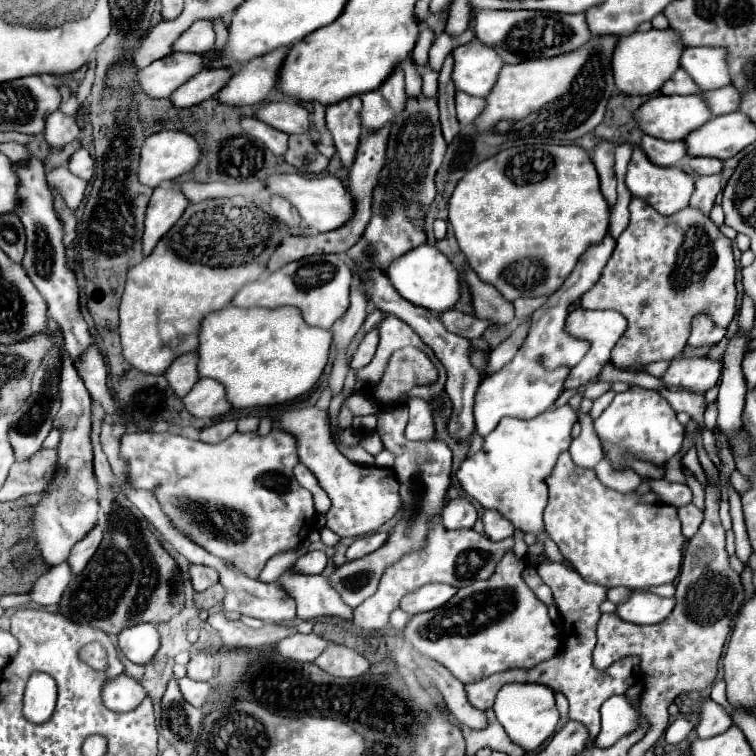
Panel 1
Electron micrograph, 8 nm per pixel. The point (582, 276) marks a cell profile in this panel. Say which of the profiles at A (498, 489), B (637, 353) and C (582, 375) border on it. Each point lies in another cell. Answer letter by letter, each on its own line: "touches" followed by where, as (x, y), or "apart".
A: touches (517, 417)
B: touches (601, 271)
C: touches (579, 338)

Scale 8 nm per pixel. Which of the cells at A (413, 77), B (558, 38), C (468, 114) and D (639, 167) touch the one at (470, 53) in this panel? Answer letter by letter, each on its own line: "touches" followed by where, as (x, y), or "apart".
A: apart
B: touches (492, 47)
C: touches (471, 93)
D: apart

